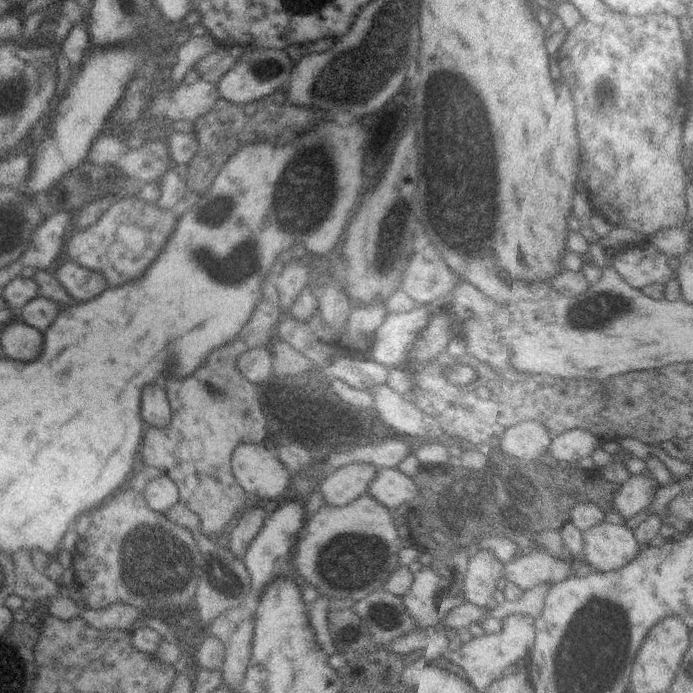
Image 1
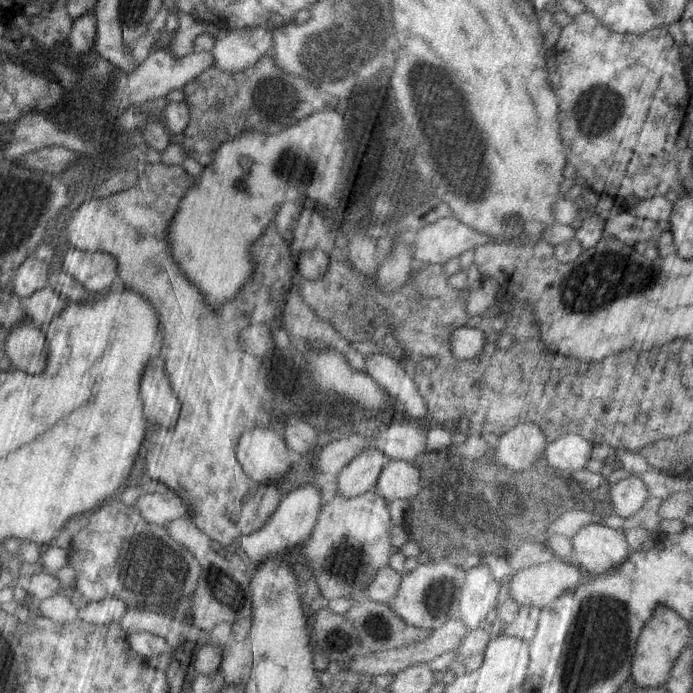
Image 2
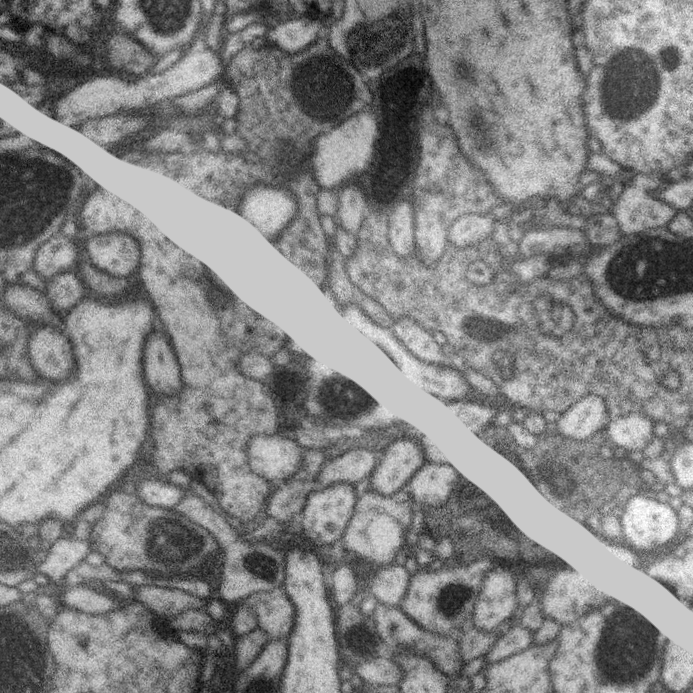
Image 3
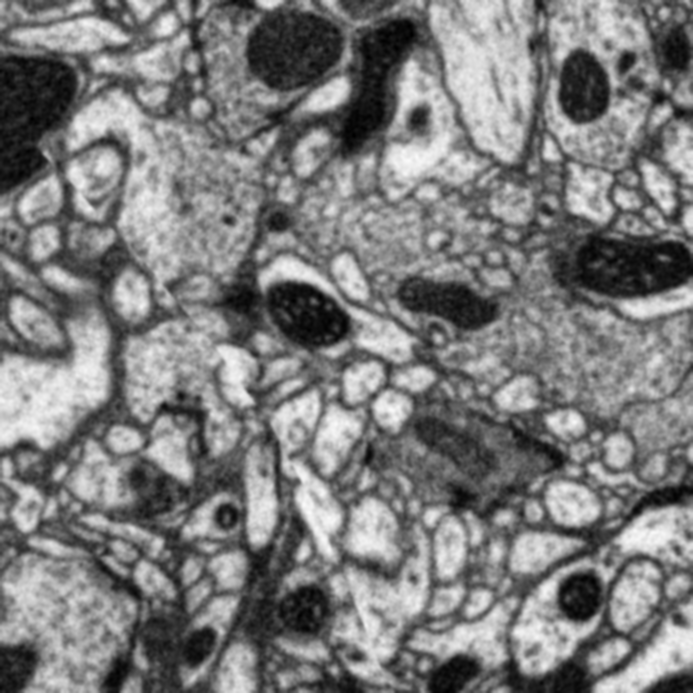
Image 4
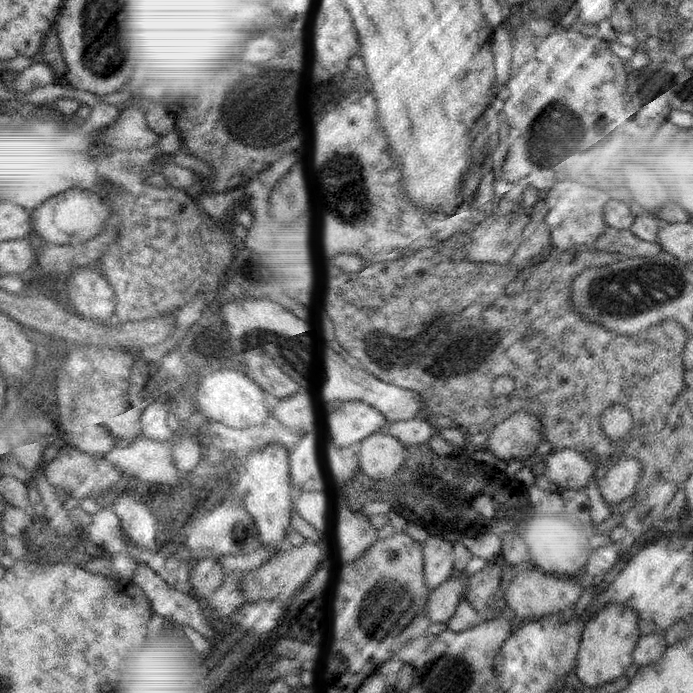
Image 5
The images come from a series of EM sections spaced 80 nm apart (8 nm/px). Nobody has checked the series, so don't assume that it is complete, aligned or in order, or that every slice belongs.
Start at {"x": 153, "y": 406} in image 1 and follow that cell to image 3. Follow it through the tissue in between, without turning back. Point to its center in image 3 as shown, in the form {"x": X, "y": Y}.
{"x": 162, "y": 371}

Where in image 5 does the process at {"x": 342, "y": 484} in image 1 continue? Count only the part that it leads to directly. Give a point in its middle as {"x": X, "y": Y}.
{"x": 357, "y": 420}

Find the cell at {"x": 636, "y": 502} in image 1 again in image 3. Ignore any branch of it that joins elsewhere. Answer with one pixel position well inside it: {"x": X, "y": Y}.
{"x": 689, "y": 463}

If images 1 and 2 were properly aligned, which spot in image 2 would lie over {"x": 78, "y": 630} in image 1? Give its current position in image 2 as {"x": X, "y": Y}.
{"x": 69, "y": 625}

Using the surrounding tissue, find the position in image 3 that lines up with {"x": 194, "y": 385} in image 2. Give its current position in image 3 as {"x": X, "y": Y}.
{"x": 201, "y": 376}

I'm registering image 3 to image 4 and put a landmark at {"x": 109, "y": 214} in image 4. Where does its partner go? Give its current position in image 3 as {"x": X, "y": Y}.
{"x": 143, "y": 287}

